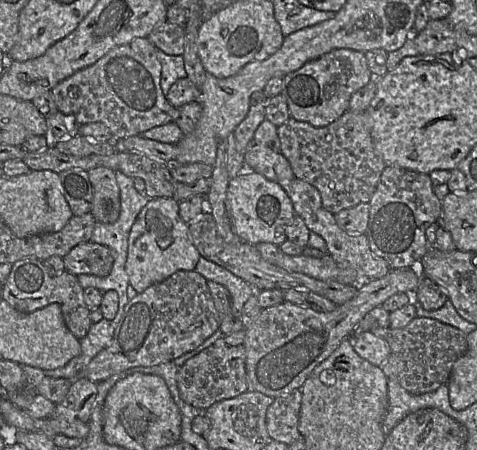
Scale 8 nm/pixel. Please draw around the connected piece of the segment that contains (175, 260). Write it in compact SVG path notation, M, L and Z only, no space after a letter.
M173 197L151 198L138 214L128 238L126 272L137 293L159 283L177 271L192 271L201 257L191 241L188 224L179 216L179 202Z

